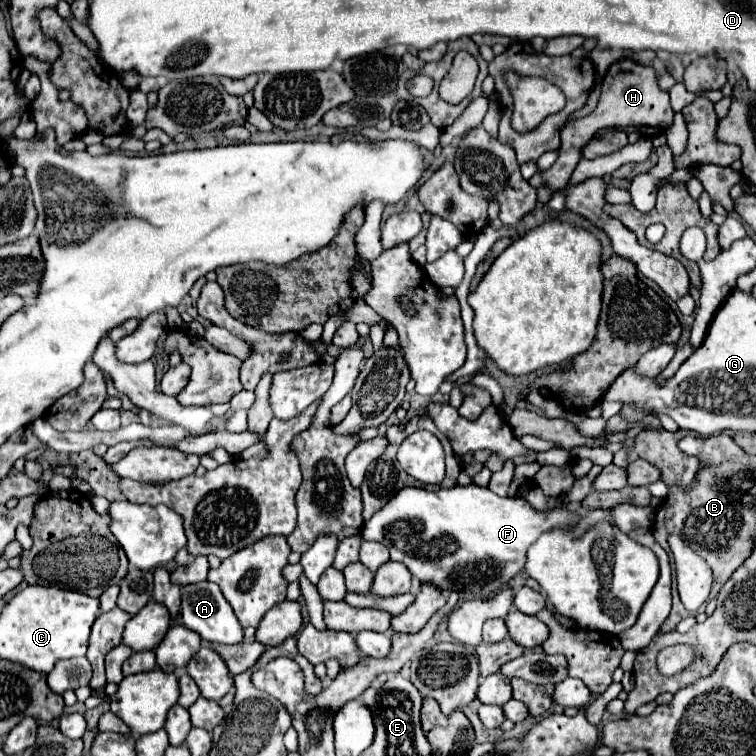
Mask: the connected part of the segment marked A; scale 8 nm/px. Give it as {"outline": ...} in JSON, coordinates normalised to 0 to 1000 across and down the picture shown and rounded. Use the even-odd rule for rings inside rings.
{"outline":[[[265,769],[265,771],[251,771],[241,776],[241,806],[238,806],[238,816],[241,824],[259,835],[267,845],[278,848],[278,851],[317,851],[320,848],[320,829],[307,808],[307,803],[302,800],[302,795],[296,792],[291,776],[286,776],[278,769]]]}

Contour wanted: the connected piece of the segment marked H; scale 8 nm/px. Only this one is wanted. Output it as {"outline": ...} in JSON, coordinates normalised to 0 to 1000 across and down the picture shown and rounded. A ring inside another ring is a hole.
{"outline":[[[825,78],[825,81],[815,81],[799,107],[796,107],[796,126],[791,134],[791,142],[765,157],[751,163],[743,171],[743,192],[741,192],[741,205],[735,210],[735,216],[725,224],[725,226],[712,226],[704,237],[701,245],[704,247],[725,247],[730,255],[743,253],[751,245],[751,237],[757,231],[757,226],[762,224],[765,213],[767,213],[767,197],[786,181],[788,173],[794,173],[796,168],[841,168],[841,171],[860,171],[860,176],[870,176],[873,171],[881,173],[886,168],[892,157],[892,147],[886,144],[886,134],[884,134],[884,123],[870,118],[868,110],[868,97],[860,89],[849,89],[836,78]]]}

